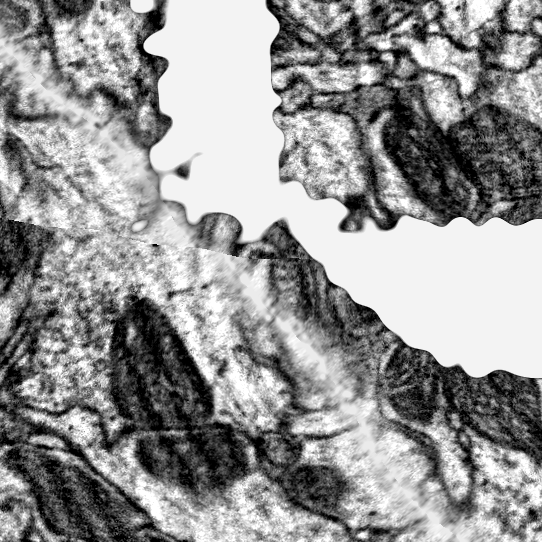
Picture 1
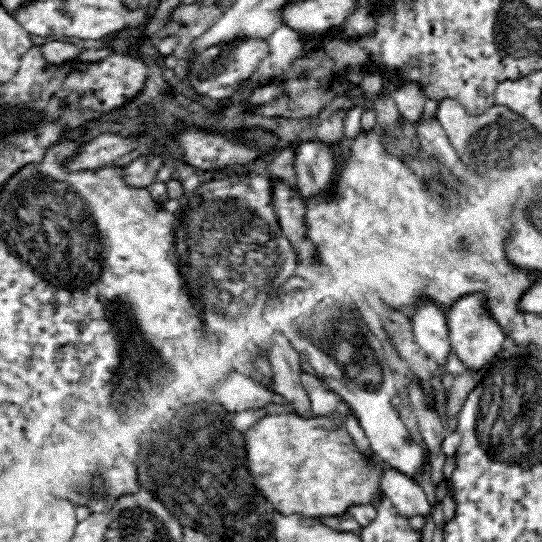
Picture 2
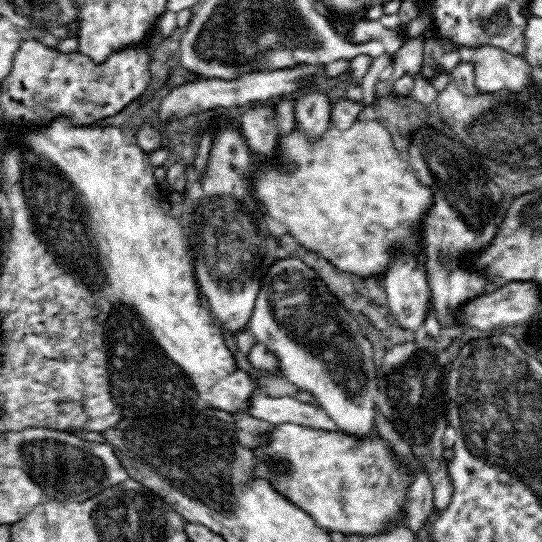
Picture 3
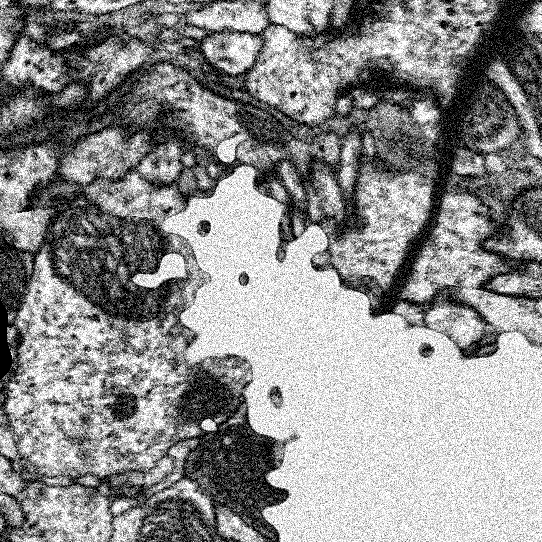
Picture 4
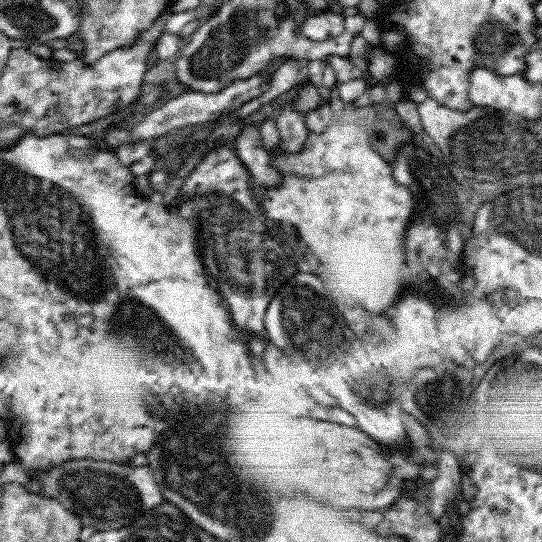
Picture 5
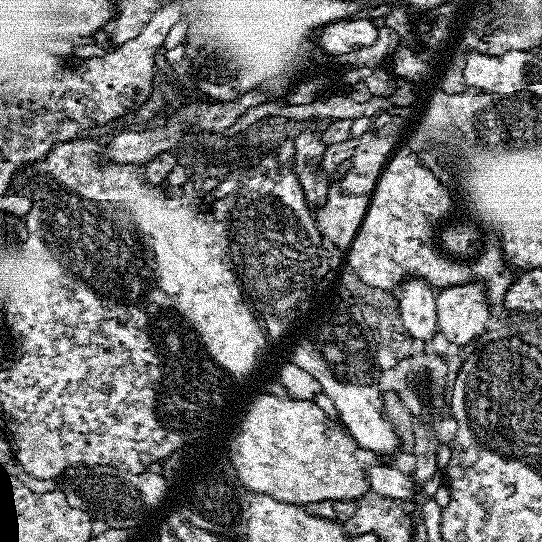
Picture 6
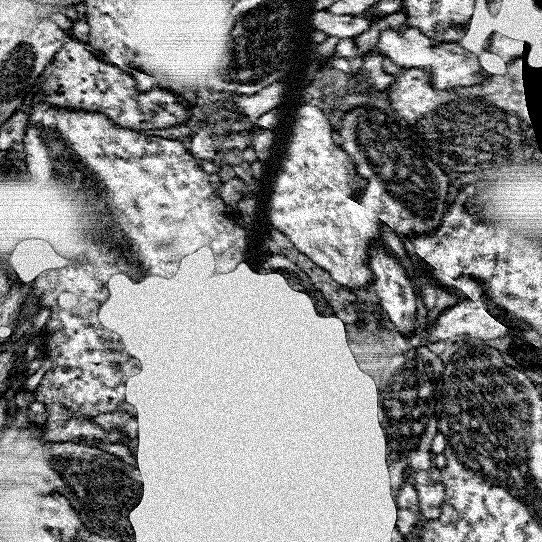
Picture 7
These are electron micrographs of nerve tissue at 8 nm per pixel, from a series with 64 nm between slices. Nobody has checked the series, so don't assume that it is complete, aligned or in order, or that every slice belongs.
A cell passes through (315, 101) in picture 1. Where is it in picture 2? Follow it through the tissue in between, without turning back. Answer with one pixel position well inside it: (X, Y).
(332, 131)

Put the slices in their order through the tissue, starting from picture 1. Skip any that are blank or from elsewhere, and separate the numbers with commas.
1, 7, 3, 5, 6, 2, 4

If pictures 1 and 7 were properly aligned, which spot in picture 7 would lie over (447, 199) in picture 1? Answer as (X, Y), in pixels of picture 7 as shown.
(412, 187)

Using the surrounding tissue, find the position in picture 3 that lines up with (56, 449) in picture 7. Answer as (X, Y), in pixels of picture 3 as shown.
(12, 430)

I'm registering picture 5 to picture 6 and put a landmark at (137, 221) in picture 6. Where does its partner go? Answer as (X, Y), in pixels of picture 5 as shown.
(101, 220)

